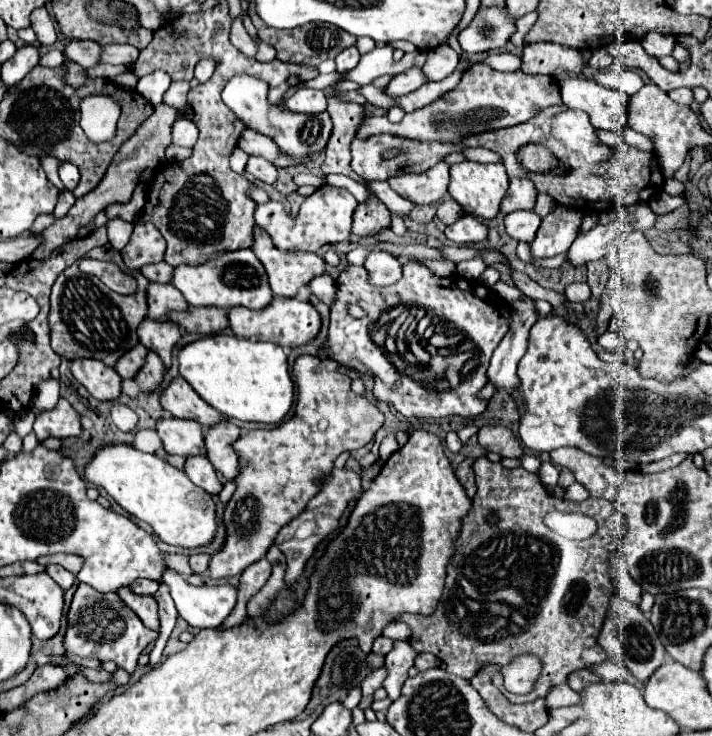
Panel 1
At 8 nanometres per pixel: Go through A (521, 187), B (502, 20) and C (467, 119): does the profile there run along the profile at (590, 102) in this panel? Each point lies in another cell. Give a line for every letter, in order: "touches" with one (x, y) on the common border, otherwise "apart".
A: apart
B: apart
C: touches (560, 92)

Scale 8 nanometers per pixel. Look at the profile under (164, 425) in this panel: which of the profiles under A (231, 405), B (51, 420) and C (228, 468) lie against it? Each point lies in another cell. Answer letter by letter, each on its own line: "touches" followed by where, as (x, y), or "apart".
A: apart
B: apart
C: touches (202, 442)

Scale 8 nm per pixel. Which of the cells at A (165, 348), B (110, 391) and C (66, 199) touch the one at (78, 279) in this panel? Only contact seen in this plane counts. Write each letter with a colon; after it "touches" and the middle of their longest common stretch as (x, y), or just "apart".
A: touches (137, 329)
B: touches (93, 358)
C: apart

